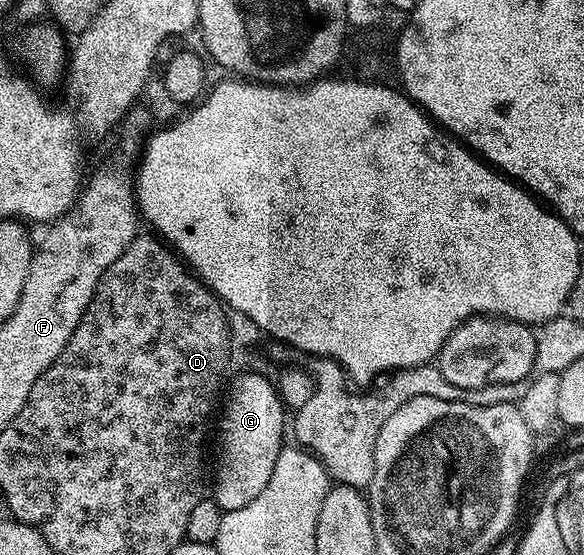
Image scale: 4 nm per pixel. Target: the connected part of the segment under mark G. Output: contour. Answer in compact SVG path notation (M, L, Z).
M244 372L232 384L228 401L224 404L224 417L220 420L220 457L216 460L216 489L210 492L221 512L242 510L254 502L278 462L284 440L284 415L286 409L276 393L271 379L256 372Z

